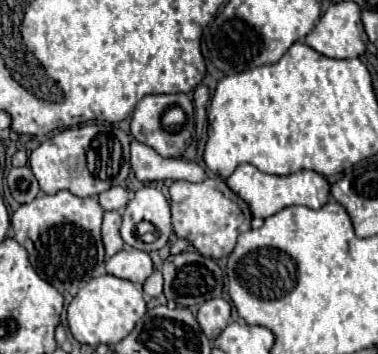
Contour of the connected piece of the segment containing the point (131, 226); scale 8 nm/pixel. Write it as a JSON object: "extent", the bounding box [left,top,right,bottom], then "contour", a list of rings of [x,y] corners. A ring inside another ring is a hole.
{"extent":[121,186,171,252],"contour":[[[145,186],[133,194],[133,200],[127,204],[123,212],[123,224],[121,224],[121,236],[125,244],[153,252],[163,248],[169,242],[171,236],[171,212],[169,212],[169,202],[163,196],[161,190],[153,186]],[[139,222],[149,222],[155,226],[151,242],[141,240],[141,234],[137,232]]]}

